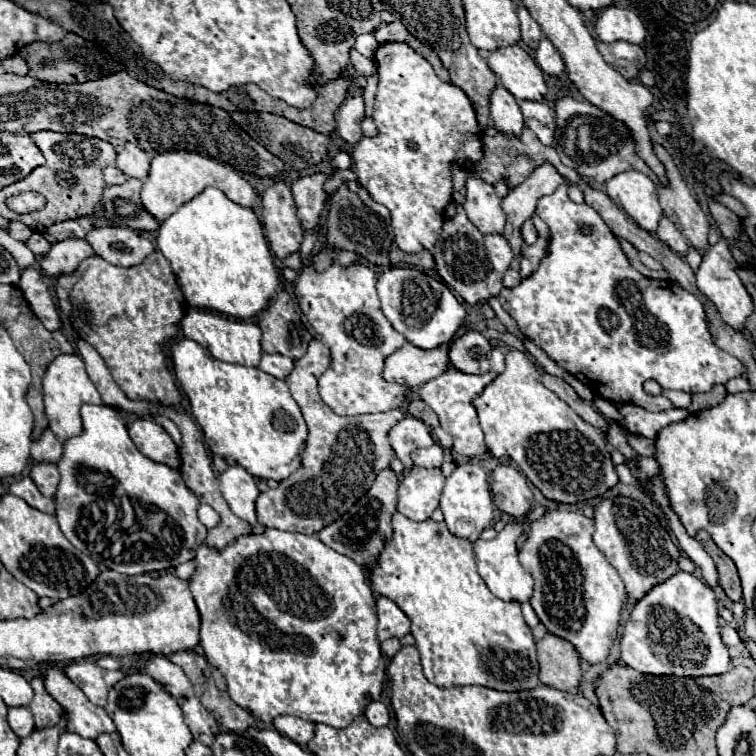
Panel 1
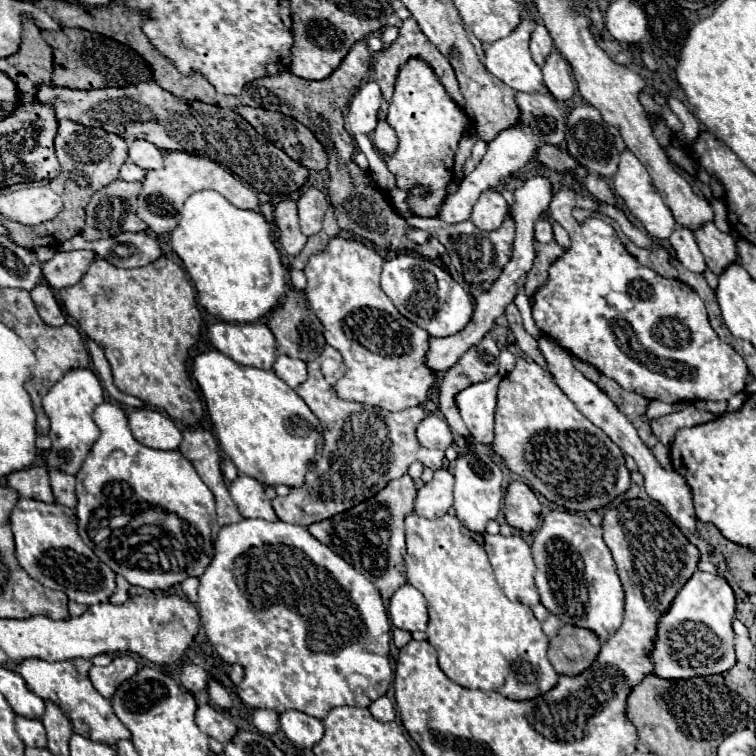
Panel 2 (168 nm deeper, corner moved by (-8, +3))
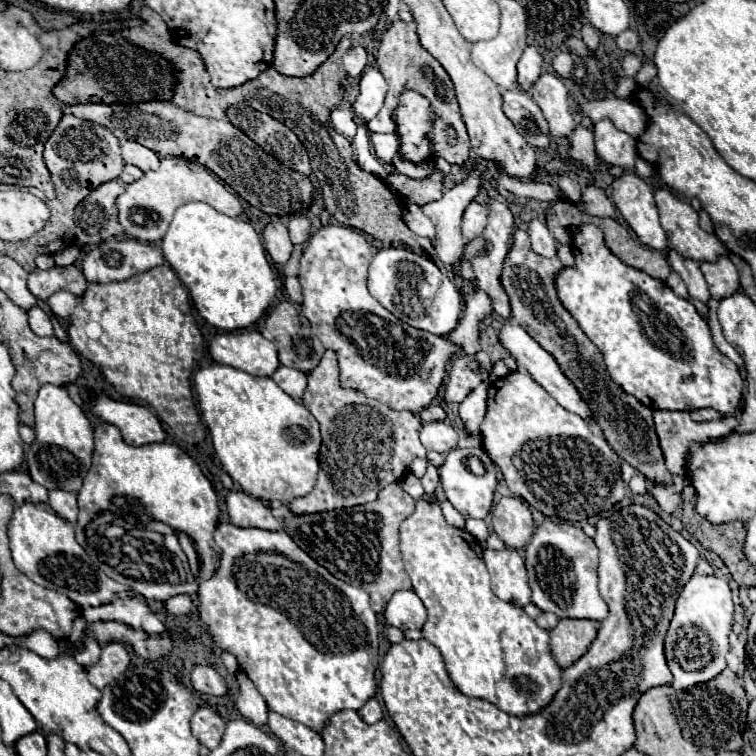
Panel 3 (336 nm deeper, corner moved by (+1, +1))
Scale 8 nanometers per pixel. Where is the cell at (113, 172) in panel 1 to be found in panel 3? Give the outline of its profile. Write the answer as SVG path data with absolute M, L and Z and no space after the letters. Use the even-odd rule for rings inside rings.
M125 166L123 168L123 172L121 172L121 176L119 176L119 180L123 182L123 184L131 184L131 182L135 182L135 180L139 180L143 176L143 172L137 168L137 166Z

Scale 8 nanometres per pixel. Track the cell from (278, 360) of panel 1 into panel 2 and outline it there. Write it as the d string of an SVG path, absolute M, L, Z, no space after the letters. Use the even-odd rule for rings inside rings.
M278 356L272 370L274 370L276 376L282 378L290 388L298 388L298 386L308 378L306 362L296 360L296 358L290 358L290 356Z

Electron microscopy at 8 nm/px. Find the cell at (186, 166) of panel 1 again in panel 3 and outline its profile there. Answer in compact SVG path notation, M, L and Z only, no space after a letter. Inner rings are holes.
M169 156L169 158L161 160L159 170L145 172L143 178L127 184L127 190L117 198L119 222L125 228L127 236L137 238L141 242L159 242L165 236L175 210L181 204L195 202L195 200L207 202L217 212L223 212L231 218L237 218L243 210L239 196L231 188L227 188L227 184L223 184L219 178L215 178L205 166L185 160L185 158Z

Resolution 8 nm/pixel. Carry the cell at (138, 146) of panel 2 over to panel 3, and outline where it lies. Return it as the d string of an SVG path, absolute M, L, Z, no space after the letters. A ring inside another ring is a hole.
M133 140L121 142L121 154L123 154L123 162L125 164L133 164L133 166L141 168L143 172L159 168L157 154L153 150L149 150L149 148L133 142Z

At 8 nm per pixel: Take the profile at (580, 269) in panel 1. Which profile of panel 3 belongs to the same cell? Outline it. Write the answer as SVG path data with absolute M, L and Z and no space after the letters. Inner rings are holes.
M579 224L571 232L571 248L575 266L559 270L555 288L561 304L577 320L579 328L597 346L611 380L627 394L635 396L647 408L657 410L697 410L715 408L721 414L731 414L741 406L743 380L739 368L719 352L711 338L707 322L699 316L695 306L673 294L673 290L649 274L627 266L605 246L603 232L595 224Z

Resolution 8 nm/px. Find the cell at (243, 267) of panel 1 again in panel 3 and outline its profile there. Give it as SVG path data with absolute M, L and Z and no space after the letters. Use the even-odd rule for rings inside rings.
M189 202L177 208L161 240L161 250L189 290L197 312L215 328L247 328L263 316L275 298L275 276L255 228L241 218L217 212L205 202Z

